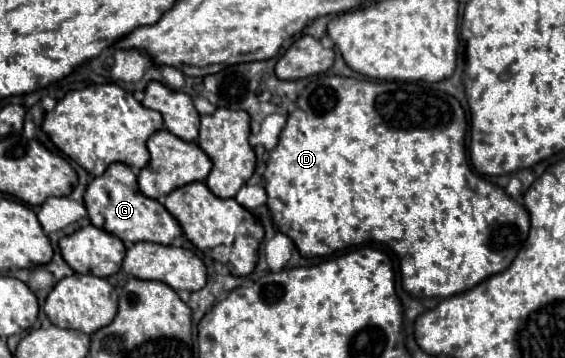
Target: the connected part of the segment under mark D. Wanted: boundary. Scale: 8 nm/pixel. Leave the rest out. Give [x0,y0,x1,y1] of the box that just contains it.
[265,75,531,299]

